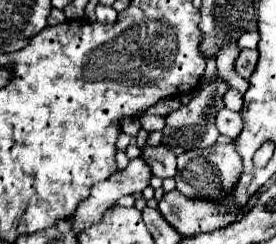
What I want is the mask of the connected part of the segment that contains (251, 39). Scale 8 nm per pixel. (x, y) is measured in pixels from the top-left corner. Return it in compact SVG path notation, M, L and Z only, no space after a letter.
M249 30L245 32L238 40L238 47L242 48L249 48L249 49L256 49L257 44L259 42L259 33L257 30Z

